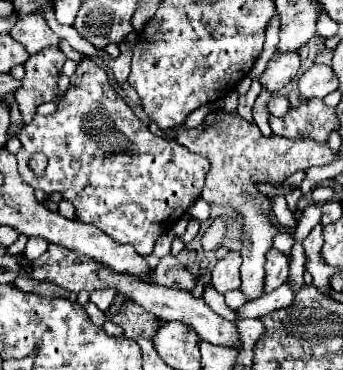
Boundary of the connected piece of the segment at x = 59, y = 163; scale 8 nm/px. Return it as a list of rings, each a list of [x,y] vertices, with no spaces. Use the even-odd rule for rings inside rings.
[[[87,57],[77,65],[77,73],[71,77],[71,87],[61,97],[57,111],[45,117],[35,115],[35,119],[23,127],[17,137],[21,141],[21,151],[17,153],[19,173],[27,185],[33,189],[59,191],[65,201],[75,205],[79,221],[97,225],[117,243],[133,245],[143,257],[153,251],[157,237],[171,229],[201,195],[205,175],[209,171],[209,161],[205,161],[205,157],[191,153],[175,141],[165,141],[153,135],[149,125],[143,123],[111,87],[105,69]],[[33,153],[43,153],[49,159],[43,177],[35,177],[27,165]]]

